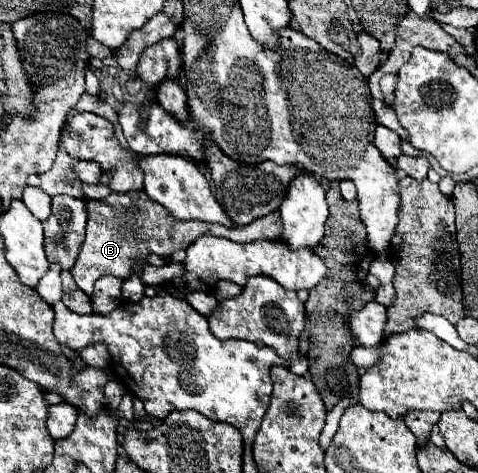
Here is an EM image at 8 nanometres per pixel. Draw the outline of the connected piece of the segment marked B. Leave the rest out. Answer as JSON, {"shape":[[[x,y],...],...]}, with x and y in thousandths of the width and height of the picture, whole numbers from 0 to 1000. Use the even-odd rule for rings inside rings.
{"shape":[[[299,400],[266,404],[266,408],[232,408],[224,421],[169,416],[169,425],[182,438],[182,501],[169,518],[169,535],[157,560],[149,564],[149,581],[165,603],[165,611],[178,615],[178,624],[186,628],[195,628],[195,607],[207,586],[241,581],[262,594],[278,581],[282,556],[295,564],[291,586],[303,603],[333,603],[362,586],[374,586],[374,577],[383,577],[379,560],[358,556],[345,564],[320,564],[312,560],[308,543],[316,535],[333,543],[354,543],[366,531],[391,526],[421,497],[441,493],[450,501],[471,501],[496,514],[525,514],[538,505],[575,510],[588,501],[588,484],[592,484],[584,450],[546,459],[542,467],[529,467],[525,476],[513,476],[513,480],[467,480],[467,476],[441,476],[425,467],[374,467],[341,433],[320,425]]]}

